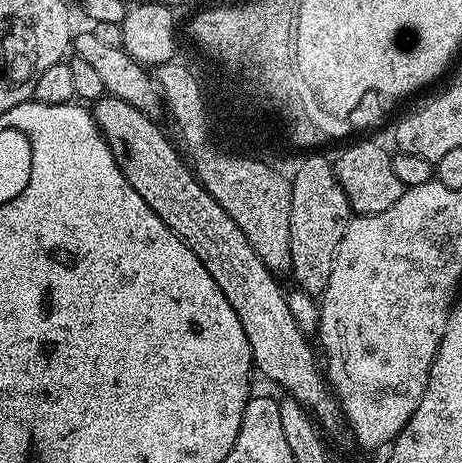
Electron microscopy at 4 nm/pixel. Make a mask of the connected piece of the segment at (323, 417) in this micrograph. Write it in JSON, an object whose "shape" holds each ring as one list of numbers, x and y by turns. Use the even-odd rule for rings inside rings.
{"shape":[[105,97,95,100,91,108,92,117,100,126,100,133,108,143,110,153,114,153,114,161,118,169,126,177,126,181,135,191,140,194,142,201,162,217,162,221,168,226,173,235,185,243,190,250,202,261,206,273,214,277,218,289,230,301,234,313,238,313,238,321,242,321,242,333,246,333,246,341,250,341,250,353,257,372,260,371,272,383,277,383,291,398,297,399,308,414,318,420,319,426,325,432,336,431,340,427,340,411,342,415,342,403,335,399,328,390,326,375,323,370,316,368,316,355,312,352,309,336,302,329,298,329,294,313,288,308,288,297,285,288,276,284,277,276,265,267,263,261,254,253,254,245,246,241,246,233,234,225,230,213,214,201,214,197,196,179,196,172,186,162,185,156,178,150,177,144,164,136,164,131,152,120,151,114,134,109,126,101,115,97]]}

